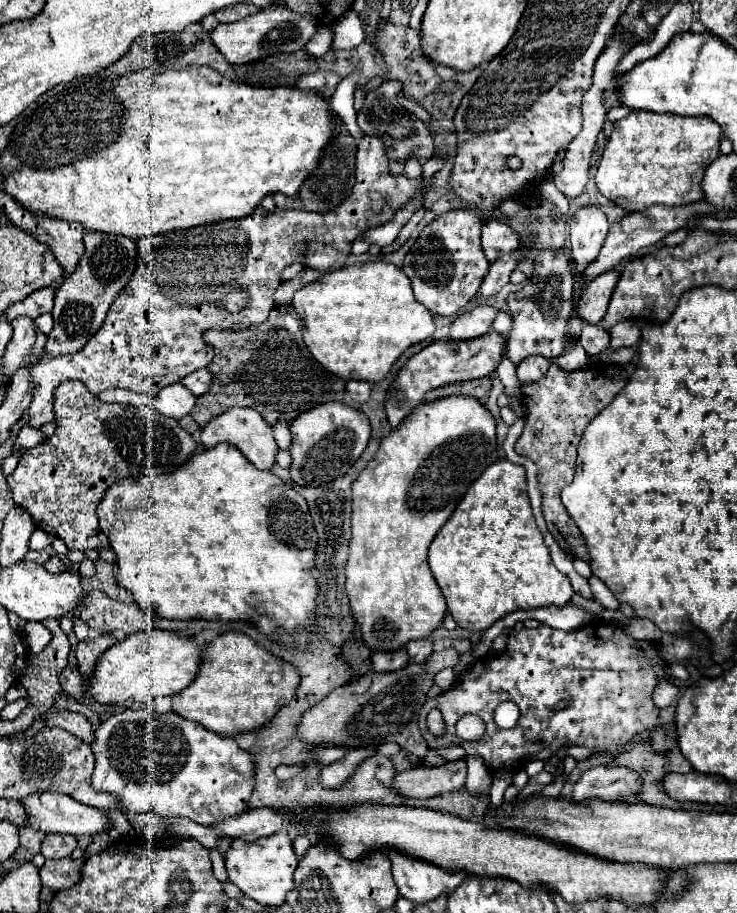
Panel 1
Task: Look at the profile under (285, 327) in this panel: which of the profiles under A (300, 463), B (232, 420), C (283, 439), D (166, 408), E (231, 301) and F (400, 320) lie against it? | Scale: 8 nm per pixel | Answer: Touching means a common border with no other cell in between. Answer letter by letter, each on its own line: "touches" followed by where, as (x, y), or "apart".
A: touches (314, 406)
B: touches (240, 406)
C: touches (281, 419)
D: touches (194, 405)
E: apart
F: touches (310, 351)

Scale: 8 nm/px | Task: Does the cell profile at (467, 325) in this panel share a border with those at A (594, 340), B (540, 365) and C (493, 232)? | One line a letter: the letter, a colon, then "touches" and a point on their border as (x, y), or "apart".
A: apart
B: apart
C: apart

